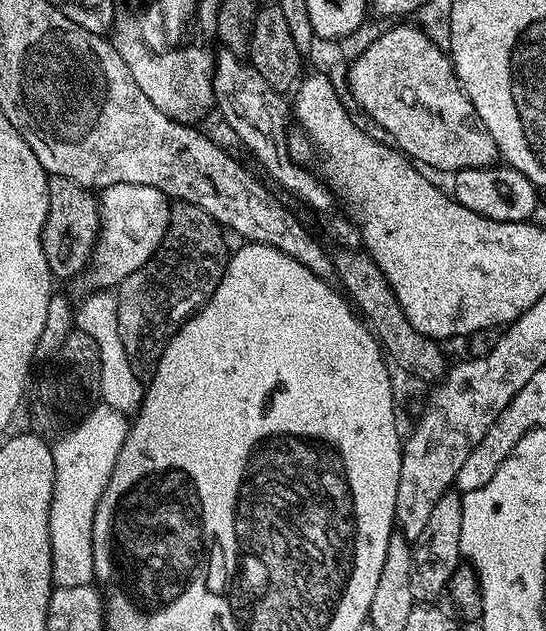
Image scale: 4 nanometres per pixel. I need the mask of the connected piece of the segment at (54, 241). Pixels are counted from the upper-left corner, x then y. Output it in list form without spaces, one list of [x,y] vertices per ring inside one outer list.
[[[50,176],[47,186],[47,222],[41,231],[47,266],[58,281],[80,277],[93,257],[93,248],[101,232],[101,206],[90,189],[71,182],[71,178]]]

